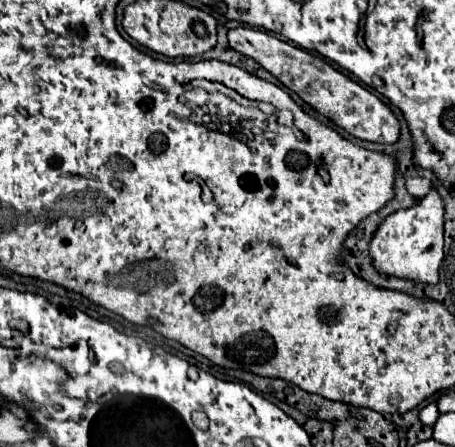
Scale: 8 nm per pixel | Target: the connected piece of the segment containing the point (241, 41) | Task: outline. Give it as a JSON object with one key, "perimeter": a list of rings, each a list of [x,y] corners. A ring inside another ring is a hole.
{"perimeter":[[[245,25],[229,30],[227,37],[229,45],[236,52],[260,62],[260,66],[266,68],[274,78],[278,78],[288,90],[296,92],[308,106],[312,106],[318,114],[326,116],[348,134],[360,140],[380,142],[380,144],[394,144],[398,140],[400,126],[396,116],[390,112],[390,108],[382,104],[372,92],[362,88],[358,82],[350,80],[346,74],[332,68],[320,56],[314,56],[276,36],[270,36],[266,32]]]}

